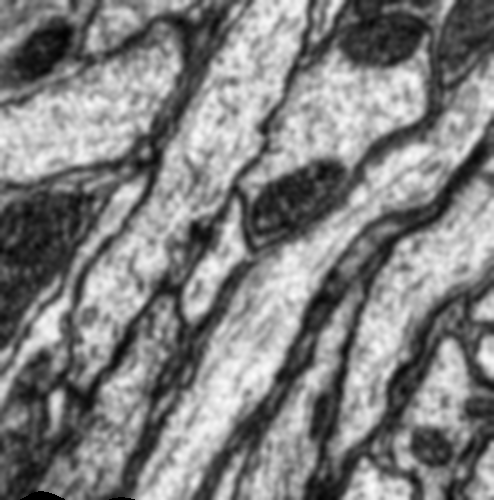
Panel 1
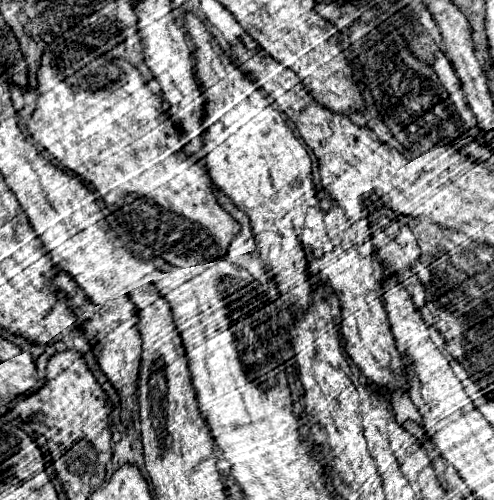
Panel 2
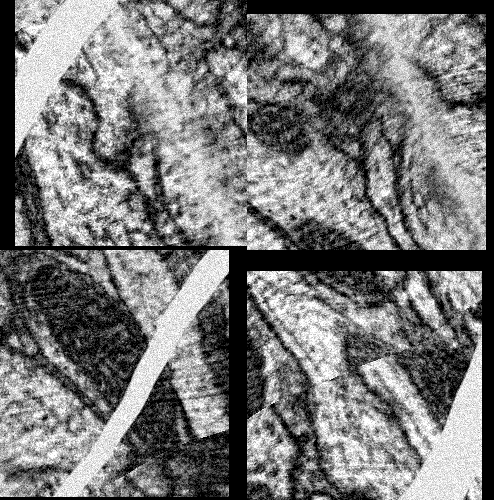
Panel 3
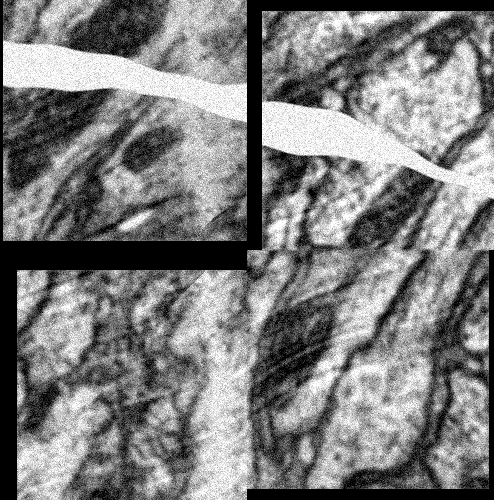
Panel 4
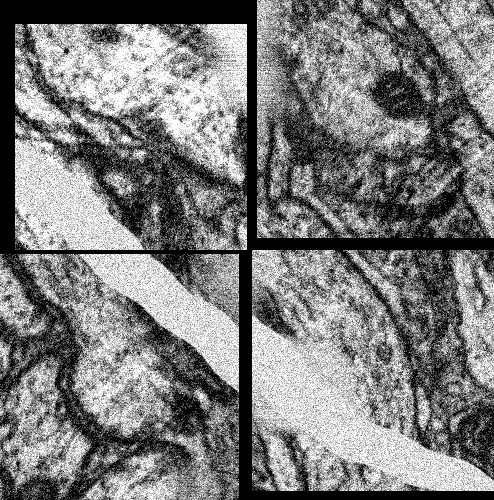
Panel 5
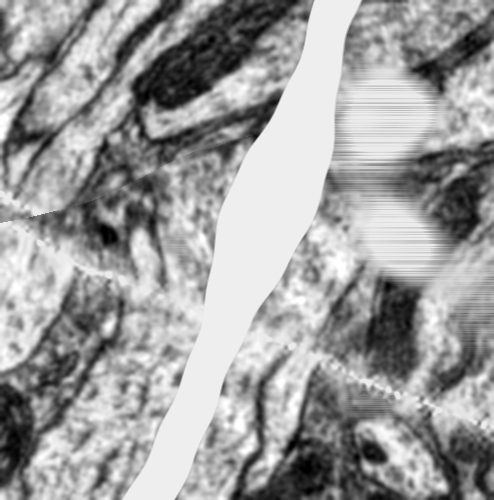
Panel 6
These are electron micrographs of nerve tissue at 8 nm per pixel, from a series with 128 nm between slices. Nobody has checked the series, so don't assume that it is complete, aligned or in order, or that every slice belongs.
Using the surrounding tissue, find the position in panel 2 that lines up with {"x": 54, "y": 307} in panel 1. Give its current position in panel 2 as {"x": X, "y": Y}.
{"x": 434, "y": 357}

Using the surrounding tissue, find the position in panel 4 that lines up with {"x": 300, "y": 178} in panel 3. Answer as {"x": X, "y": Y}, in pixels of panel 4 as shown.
{"x": 403, "y": 114}

